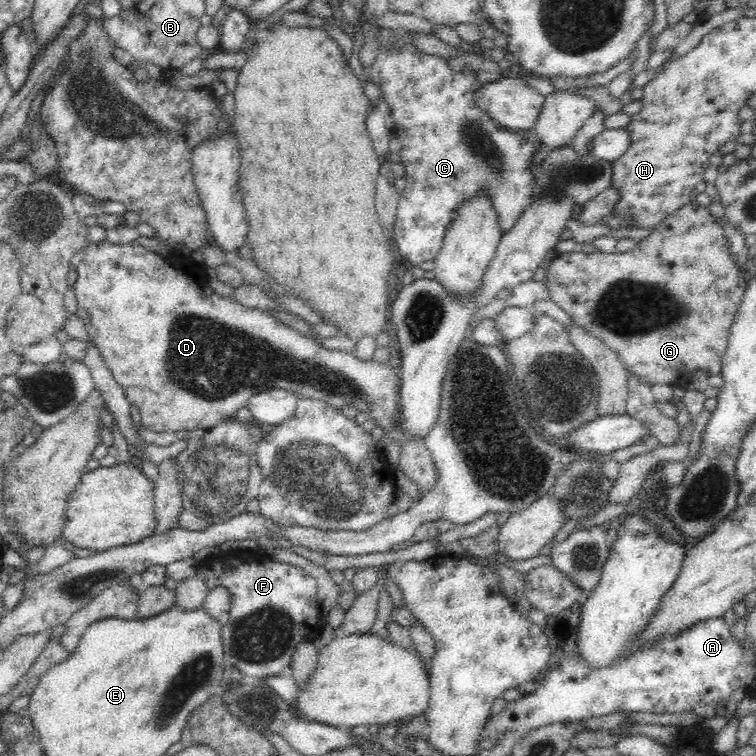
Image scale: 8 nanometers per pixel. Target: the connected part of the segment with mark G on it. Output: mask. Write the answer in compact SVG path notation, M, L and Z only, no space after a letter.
M692 201L678 208L670 216L666 216L660 224L657 224L654 231L649 236L642 239L631 250L623 253L603 253L600 251L592 253L584 253L580 251L572 251L571 253L556 254L549 261L549 266L544 279L546 287L548 287L548 297L560 309L566 312L566 315L574 321L578 326L582 326L586 331L594 335L598 340L602 340L607 348L610 348L624 365L626 370L638 377L644 384L650 386L654 384L662 384L670 386L682 378L682 376L690 376L692 370L704 370L708 376L720 375L722 367L722 358L728 346L728 337L731 325L733 324L735 315L741 306L743 295L747 288L744 270L740 269L732 258L728 239L723 234L723 224L718 211L699 205L698 202Z

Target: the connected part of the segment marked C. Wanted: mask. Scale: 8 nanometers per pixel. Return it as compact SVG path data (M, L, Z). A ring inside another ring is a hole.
M382 28L379 34L380 51L367 73L372 82L380 87L382 97L390 107L395 134L402 141L397 157L404 166L403 177L407 184L398 197L392 239L409 267L426 260L433 261L438 256L446 227L455 217L455 210L464 199L471 199L476 193L488 195L494 212L498 213L500 233L503 235L508 232L537 192L537 184L529 166L533 163L532 154L540 150L540 145L539 142L520 137L514 130L498 125L478 108L473 92L484 84L477 80L476 71L466 66L454 73L442 56L424 54L414 45L401 42L401 36Z

